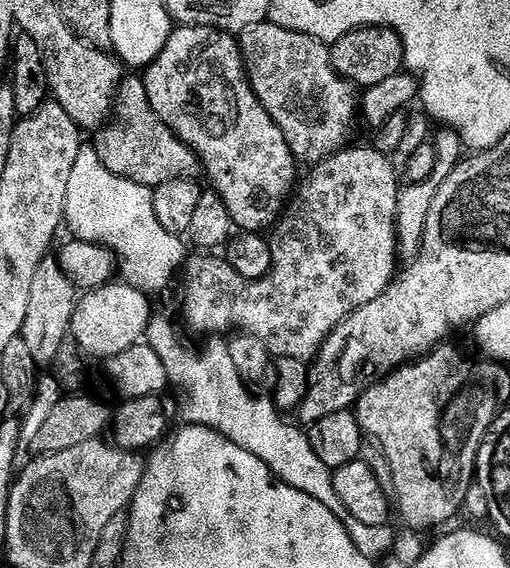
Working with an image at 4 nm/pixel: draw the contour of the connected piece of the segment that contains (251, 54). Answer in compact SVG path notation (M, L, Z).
M266 20L259 24L251 24L241 31L239 45L241 60L245 64L245 73L249 79L249 85L253 87L253 94L261 101L271 120L275 120L279 132L283 132L294 159L302 163L305 161L309 162L308 164L316 164L342 149L341 136L353 110L355 114L355 98L353 102L355 90L334 70L329 60L326 43L317 42L311 36L291 32L287 28L279 28L275 23Z

